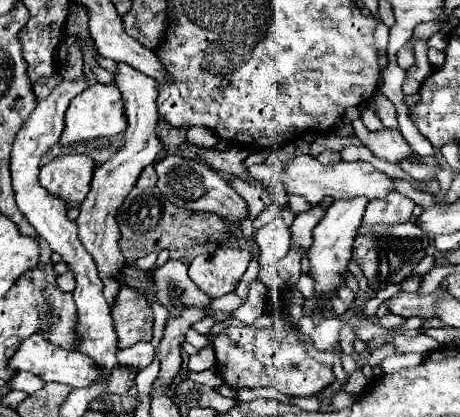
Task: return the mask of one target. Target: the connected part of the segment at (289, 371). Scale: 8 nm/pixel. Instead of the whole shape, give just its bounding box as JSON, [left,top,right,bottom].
[214,311,334,395]

